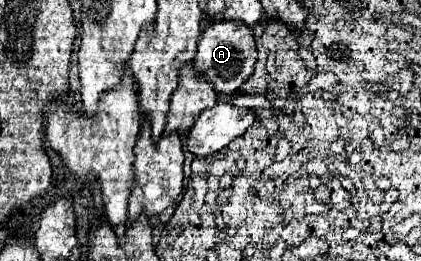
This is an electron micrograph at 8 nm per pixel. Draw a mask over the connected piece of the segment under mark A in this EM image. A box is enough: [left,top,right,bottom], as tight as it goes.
[193,22,257,94]

